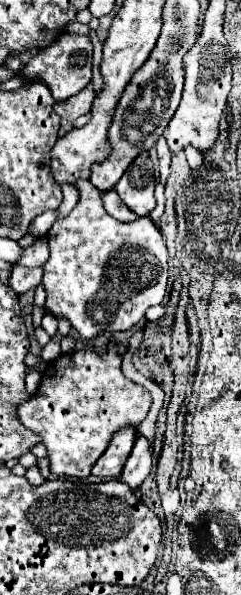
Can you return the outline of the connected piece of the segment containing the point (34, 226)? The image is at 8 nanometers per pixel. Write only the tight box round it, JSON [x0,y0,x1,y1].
[28,210,58,236]

